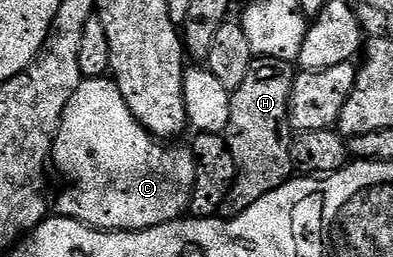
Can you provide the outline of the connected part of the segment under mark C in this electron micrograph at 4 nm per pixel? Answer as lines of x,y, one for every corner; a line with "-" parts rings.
109,77
87,78
72,92
54,138
53,165
58,165
66,187
58,198
57,213
95,230
147,230
183,217
190,205
196,180
194,151
178,144
163,144
138,123
124,104
120,88

